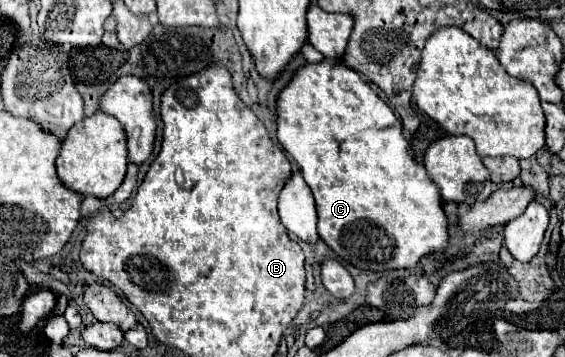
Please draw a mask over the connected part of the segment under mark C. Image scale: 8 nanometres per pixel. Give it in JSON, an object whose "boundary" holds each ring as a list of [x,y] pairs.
{"boundary":[[[324,59],[322,63],[308,63],[306,67],[298,69],[294,79],[286,85],[286,89],[278,97],[278,141],[282,147],[296,159],[298,169],[302,171],[304,181],[314,193],[316,199],[316,209],[318,209],[318,235],[320,239],[344,261],[352,263],[358,269],[368,269],[368,271],[388,271],[388,269],[414,269],[424,255],[444,251],[448,247],[448,219],[444,215],[442,207],[442,197],[438,193],[438,187],[434,181],[430,181],[430,175],[426,173],[424,165],[418,165],[408,153],[408,142],[402,135],[402,123],[396,119],[392,109],[370,89],[368,83],[362,81],[362,77],[348,69],[342,61],[334,59]]]}

